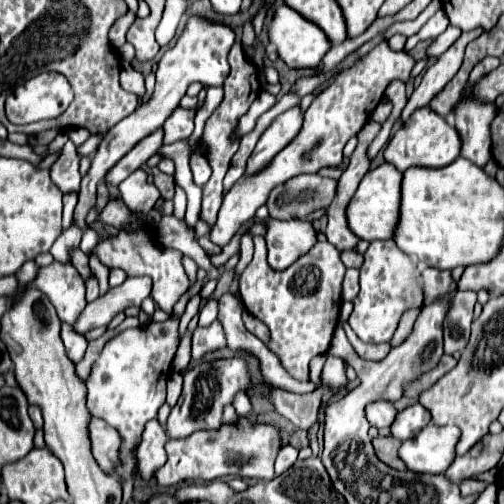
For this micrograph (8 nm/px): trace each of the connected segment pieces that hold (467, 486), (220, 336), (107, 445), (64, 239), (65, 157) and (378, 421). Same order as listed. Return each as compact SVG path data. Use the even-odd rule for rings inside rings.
M464 479L462 483L458 483L458 487L460 487L460 492L463 496L470 495L470 493L480 493L480 491L484 491L486 489L486 483L482 483L482 481L476 481L476 479Z
M218 320L210 323L208 327L196 327L196 331L192 333L192 359L194 361L200 361L204 353L220 349L220 347L226 347L226 341L224 341L224 331Z
M98 417L90 419L90 427L88 427L88 435L90 435L90 445L92 445L92 455L96 459L96 463L102 467L102 471L114 471L118 465L118 449L120 449L120 435L118 431L114 431L108 423L104 423Z
M72 221L72 225L66 231L62 231L62 235L54 241L54 247L50 247L50 253L54 255L54 259L58 259L62 263L70 261L68 249L78 247L80 245L80 237L82 237L82 229Z
M66 141L60 157L50 167L50 179L62 193L78 193L80 191L80 171L78 171L78 153L72 141Z
M376 401L376 403L366 405L366 419L376 429L390 427L394 423L394 419L396 419L396 413L398 411L388 401Z

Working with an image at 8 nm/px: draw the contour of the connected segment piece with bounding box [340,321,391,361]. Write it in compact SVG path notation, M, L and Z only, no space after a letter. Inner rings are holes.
M347 321L340 322L340 324L342 325L347 338L350 339L354 351L358 353L358 357L362 357L362 359L366 359L366 361L382 361L382 359L384 359L390 352L390 342L381 344L362 343L362 341L354 335L354 331L352 331Z

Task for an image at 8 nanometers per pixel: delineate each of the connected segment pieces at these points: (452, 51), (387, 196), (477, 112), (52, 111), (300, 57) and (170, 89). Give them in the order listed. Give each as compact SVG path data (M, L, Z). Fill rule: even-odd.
M476 27L472 31L464 31L458 41L446 51L442 53L434 65L430 65L420 81L420 85L414 89L414 93L410 95L404 111L402 111L402 121L406 121L416 109L420 107L426 107L430 103L430 99L440 93L446 83L456 75L456 71L459 70L462 64L462 57L464 57L464 49L466 45L476 39L478 35L482 33L482 27Z
M382 163L376 169L370 169L366 177L360 181L354 197L346 207L350 231L354 231L358 239L364 241L392 239L394 227L398 223L398 209L400 209L400 181L402 181L402 173L390 163Z
M466 97L462 103L458 103L454 115L456 131L462 139L460 157L484 167L490 159L490 123L496 117L496 105L478 103L472 97Z
M40 73L6 99L6 117L16 125L54 119L66 111L72 97L72 87L62 73Z
M278 5L274 9L274 15L268 23L268 39L276 47L278 57L292 69L314 69L330 49L330 41L326 39L326 35L314 23L306 21L286 5Z
M188 17L186 21L186 29L182 31L182 35L178 37L176 45L170 47L162 59L158 61L158 71L156 71L156 89L152 99L146 105L138 105L138 109L134 113L130 113L126 119L122 119L120 123L116 123L100 141L88 175L82 177L82 191L80 191L80 199L78 199L78 209L76 209L76 221L80 227L84 227L84 217L86 213L94 207L94 199L96 199L96 185L104 179L104 175L112 169L112 165L122 159L140 139L144 139L146 135L150 135L152 131L156 131L158 127L162 127L162 123L168 119L168 115L180 105L180 99L184 97L186 89L190 83L200 81L204 87L220 87L222 81L226 79L226 75L230 73L228 67L228 51L234 43L234 31L228 25L222 23L212 23L204 17Z

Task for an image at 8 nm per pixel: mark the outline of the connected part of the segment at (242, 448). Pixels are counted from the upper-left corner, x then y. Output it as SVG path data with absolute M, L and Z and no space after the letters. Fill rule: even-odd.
M238 419L236 425L222 425L218 431L198 431L180 441L168 441L168 461L156 471L156 481L162 487L176 485L186 479L212 481L226 475L272 479L274 459L280 449L280 431L268 425L254 425L248 419Z

